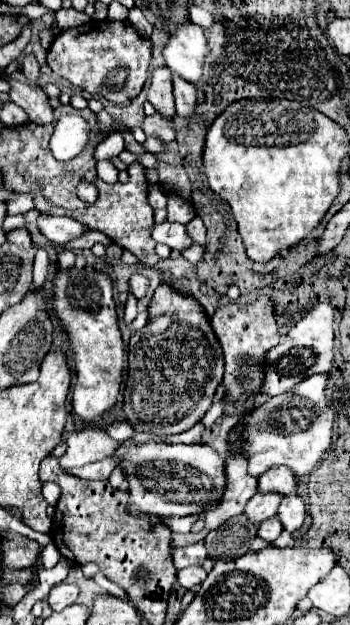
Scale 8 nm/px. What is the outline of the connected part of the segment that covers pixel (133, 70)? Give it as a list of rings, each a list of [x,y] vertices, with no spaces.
[[[91,20],[79,28],[63,30],[55,36],[49,52],[49,68],[69,80],[73,86],[111,100],[113,104],[125,104],[139,96],[151,62],[151,40],[141,38],[129,22],[111,22],[111,20]]]

